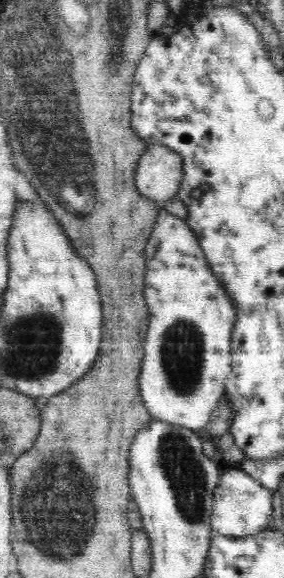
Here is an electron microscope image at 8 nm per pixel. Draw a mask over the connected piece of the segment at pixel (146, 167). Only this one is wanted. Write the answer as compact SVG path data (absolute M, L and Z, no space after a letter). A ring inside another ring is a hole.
M155 142L147 146L140 158L135 185L147 199L165 205L180 191L183 176L182 155Z

